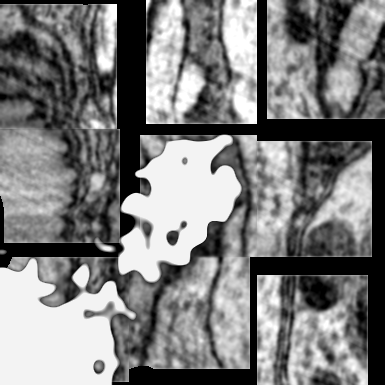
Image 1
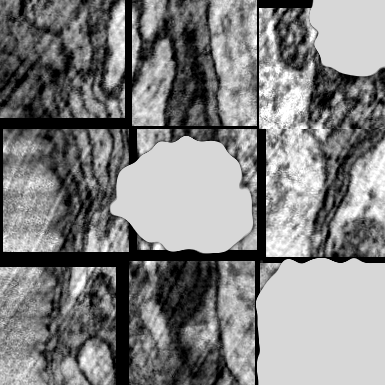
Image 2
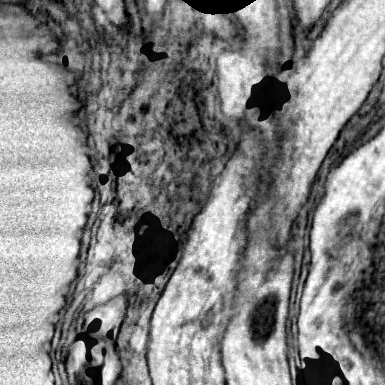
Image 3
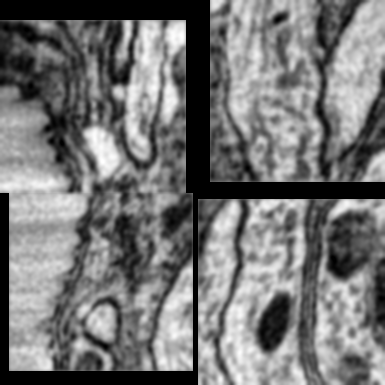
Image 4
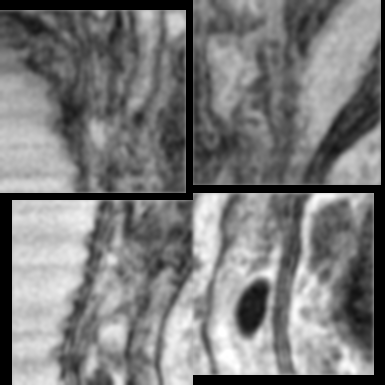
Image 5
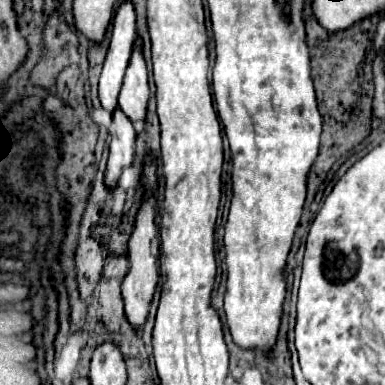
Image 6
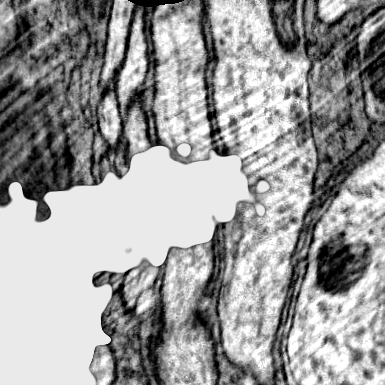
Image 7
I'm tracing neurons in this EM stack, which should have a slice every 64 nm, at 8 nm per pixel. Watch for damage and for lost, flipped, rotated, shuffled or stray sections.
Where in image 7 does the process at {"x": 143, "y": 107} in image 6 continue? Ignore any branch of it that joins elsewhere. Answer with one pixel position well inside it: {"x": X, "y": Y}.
{"x": 132, "y": 73}

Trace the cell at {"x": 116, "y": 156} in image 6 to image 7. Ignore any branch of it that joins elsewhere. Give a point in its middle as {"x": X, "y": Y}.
{"x": 111, "y": 120}

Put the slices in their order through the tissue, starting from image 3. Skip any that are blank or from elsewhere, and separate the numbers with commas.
3, 5, 4, 1, 2, 7, 6

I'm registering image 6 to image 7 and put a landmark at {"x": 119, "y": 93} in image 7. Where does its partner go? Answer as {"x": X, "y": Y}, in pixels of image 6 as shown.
{"x": 126, "y": 94}

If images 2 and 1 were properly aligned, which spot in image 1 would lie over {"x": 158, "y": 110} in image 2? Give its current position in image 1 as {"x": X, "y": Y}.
{"x": 168, "y": 99}

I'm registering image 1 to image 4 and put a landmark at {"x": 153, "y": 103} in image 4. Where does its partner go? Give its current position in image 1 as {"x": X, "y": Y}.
{"x": 171, "y": 77}

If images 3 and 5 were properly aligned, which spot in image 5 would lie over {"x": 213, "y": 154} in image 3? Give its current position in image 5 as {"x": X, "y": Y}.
{"x": 208, "y": 146}

